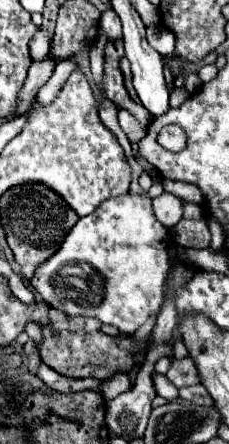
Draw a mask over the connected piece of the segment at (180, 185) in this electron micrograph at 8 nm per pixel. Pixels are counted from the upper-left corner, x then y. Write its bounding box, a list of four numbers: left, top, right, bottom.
[162,181,204,205]

